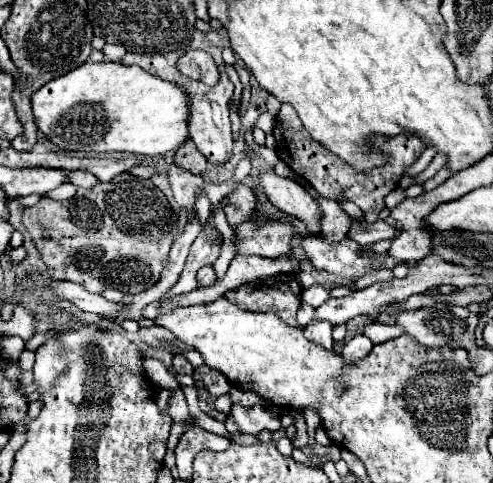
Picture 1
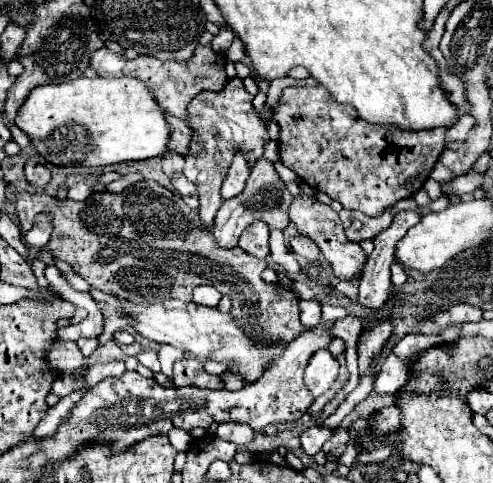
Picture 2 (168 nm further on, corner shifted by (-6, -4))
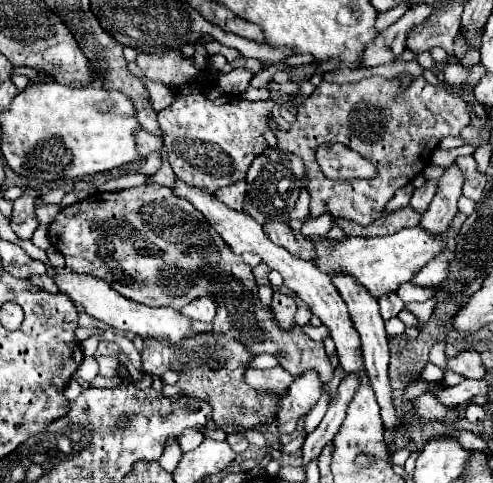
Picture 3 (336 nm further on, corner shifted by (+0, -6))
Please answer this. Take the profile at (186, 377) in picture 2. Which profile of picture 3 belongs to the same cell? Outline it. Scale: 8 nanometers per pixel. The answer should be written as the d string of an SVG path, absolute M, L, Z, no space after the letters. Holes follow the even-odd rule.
M201 331L193 337L181 339L181 343L145 339L141 351L141 373L159 377L165 385L177 385L187 397L207 401L213 407L213 421L221 429L229 425L255 429L275 421L277 401L269 395L259 395L259 391L245 383L245 369L253 357L255 355L241 341L215 335L213 331Z

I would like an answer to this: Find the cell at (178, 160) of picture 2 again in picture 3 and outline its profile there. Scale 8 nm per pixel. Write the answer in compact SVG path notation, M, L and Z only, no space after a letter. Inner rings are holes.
M143 129L135 133L135 139L137 139L137 149L143 151L143 155L145 155L145 153L151 153L151 151L159 151L159 149L163 147L161 137L151 135L151 133L143 131Z

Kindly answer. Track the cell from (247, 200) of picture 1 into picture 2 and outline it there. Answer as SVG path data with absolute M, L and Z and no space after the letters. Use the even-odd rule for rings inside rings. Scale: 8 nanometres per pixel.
M261 219L253 221L239 237L239 247L255 257L265 259L269 255L269 225Z

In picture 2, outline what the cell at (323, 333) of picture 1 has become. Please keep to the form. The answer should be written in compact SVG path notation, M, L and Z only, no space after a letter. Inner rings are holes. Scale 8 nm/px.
M319 349L317 353L313 353L311 361L305 367L305 387L313 393L313 397L319 397L333 385L333 381L337 379L337 371L339 363L329 353L329 349Z

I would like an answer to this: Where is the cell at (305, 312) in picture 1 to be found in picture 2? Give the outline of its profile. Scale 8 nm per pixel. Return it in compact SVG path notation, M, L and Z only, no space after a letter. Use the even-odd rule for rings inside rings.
M301 301L299 303L299 309L301 309L301 323L305 327L311 327L311 325L317 325L321 321L321 305L317 301Z

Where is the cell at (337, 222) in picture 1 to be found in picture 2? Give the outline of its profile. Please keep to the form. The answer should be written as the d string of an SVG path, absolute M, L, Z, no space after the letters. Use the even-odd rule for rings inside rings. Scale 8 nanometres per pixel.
M343 209L339 213L339 217L341 217L341 223L345 227L347 239L353 243L359 243L363 239L373 239L379 231L387 229L387 225L391 225L391 221L393 221L389 209L379 213L379 217L365 217L359 211L345 211Z

